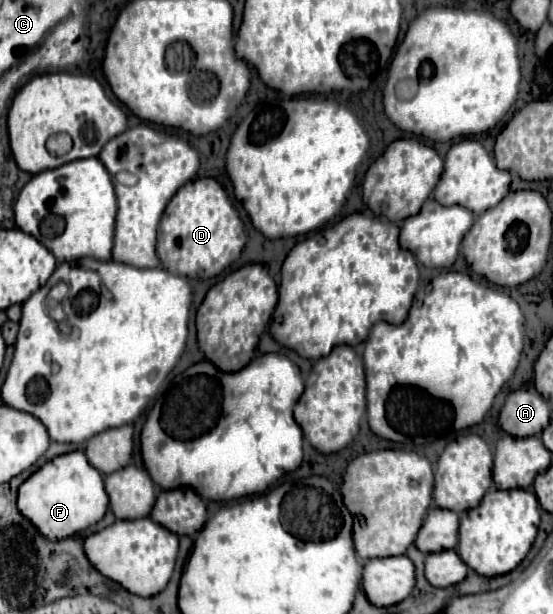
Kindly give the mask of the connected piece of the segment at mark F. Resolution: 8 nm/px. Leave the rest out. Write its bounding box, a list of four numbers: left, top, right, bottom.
[19,451,107,541]

